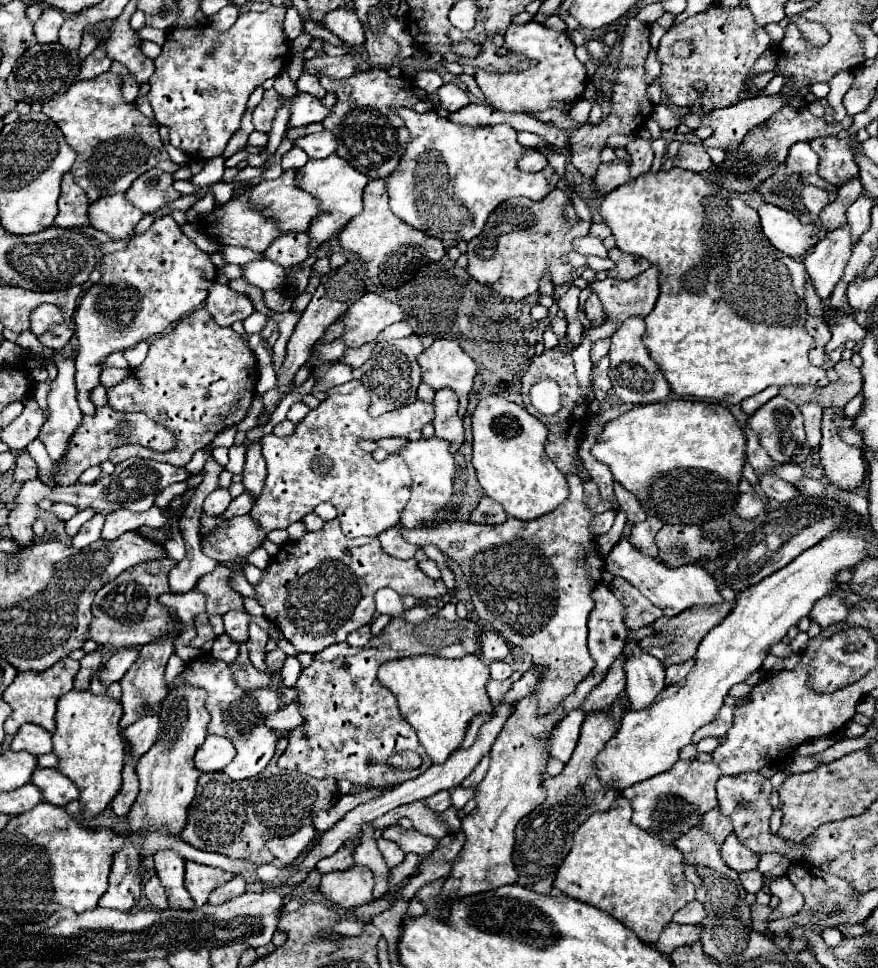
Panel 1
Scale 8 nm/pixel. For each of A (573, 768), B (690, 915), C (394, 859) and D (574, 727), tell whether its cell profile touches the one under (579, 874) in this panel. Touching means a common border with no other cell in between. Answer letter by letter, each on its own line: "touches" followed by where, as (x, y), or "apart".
A: touches (574, 833)
B: touches (681, 908)
C: apart
D: apart

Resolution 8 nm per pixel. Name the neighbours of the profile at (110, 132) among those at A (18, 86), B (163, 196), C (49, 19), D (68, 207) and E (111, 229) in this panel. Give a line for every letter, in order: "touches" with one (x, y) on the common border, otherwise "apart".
A: touches (62, 94)
B: touches (145, 172)
C: apart
D: touches (80, 186)
E: touches (107, 195)

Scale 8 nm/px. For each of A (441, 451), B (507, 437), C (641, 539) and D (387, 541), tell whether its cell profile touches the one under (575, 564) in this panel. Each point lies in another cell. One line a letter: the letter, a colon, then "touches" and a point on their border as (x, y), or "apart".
A: touches (417, 527)
B: touches (550, 511)
C: apart
D: touches (405, 538)

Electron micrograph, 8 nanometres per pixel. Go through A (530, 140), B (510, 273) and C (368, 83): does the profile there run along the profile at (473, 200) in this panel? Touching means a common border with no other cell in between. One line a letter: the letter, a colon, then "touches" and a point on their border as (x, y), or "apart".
A: touches (519, 142)
B: touches (503, 202)
C: touches (407, 129)

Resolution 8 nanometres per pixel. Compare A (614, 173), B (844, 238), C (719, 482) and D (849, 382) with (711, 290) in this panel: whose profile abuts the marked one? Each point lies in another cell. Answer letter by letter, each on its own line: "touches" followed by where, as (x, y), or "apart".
A: touches (614, 188)
B: touches (805, 269)
C: touches (692, 398)
D: touches (804, 385)

